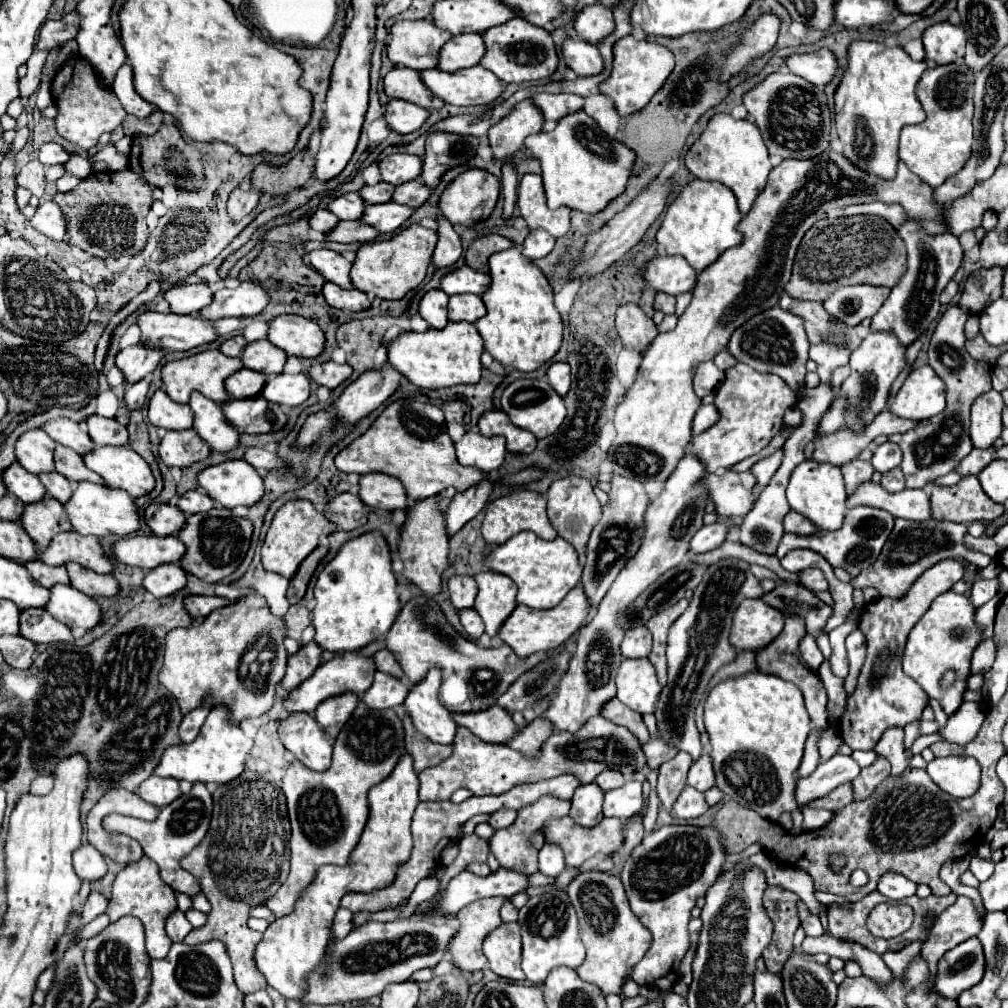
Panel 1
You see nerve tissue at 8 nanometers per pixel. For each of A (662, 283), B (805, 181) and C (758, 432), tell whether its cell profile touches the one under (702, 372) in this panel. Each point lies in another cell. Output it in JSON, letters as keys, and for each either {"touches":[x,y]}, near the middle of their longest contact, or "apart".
{"A":"apart","B":{"touches":[692,377]},"C":{"touches":[721,381]}}

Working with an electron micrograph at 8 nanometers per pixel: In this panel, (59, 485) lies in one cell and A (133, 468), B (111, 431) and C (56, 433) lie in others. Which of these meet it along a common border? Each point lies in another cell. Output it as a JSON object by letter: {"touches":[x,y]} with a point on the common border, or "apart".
{"A":"apart","B":"apart","C":"apart"}

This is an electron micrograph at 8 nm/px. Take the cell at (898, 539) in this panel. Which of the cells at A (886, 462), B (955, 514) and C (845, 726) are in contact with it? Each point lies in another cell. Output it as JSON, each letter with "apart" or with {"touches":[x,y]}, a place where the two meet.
{"A":"apart","B":{"touches":[948,520]},"C":{"touches":[914,580]}}

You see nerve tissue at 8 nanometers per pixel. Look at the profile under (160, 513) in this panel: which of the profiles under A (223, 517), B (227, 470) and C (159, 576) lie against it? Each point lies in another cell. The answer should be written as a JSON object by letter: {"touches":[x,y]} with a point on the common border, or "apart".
{"A":{"touches":[182,526]},"B":"apart","C":"apart"}

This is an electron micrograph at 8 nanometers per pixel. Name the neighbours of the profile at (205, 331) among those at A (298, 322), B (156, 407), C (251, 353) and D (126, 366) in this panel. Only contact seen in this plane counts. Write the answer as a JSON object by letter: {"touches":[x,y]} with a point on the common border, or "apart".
{"A":"apart","B":"apart","C":"apart","D":{"touches":[152,347]}}

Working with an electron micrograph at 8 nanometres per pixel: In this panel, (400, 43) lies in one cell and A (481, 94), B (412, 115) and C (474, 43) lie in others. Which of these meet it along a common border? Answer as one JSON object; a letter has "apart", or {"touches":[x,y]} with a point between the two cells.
{"A":{"touches":[427,68]},"B":"apart","C":{"touches":[440,50]}}

